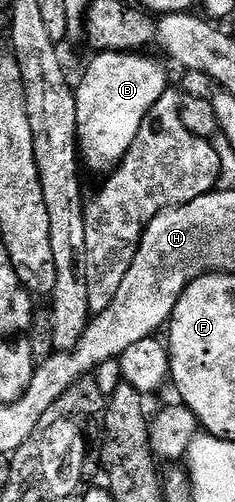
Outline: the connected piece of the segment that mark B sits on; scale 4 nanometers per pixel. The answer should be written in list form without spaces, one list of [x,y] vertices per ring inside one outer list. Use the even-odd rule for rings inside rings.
[[[99,52],[75,88],[80,155],[97,172],[108,174],[131,150],[148,112],[171,88],[165,68],[149,54]]]

